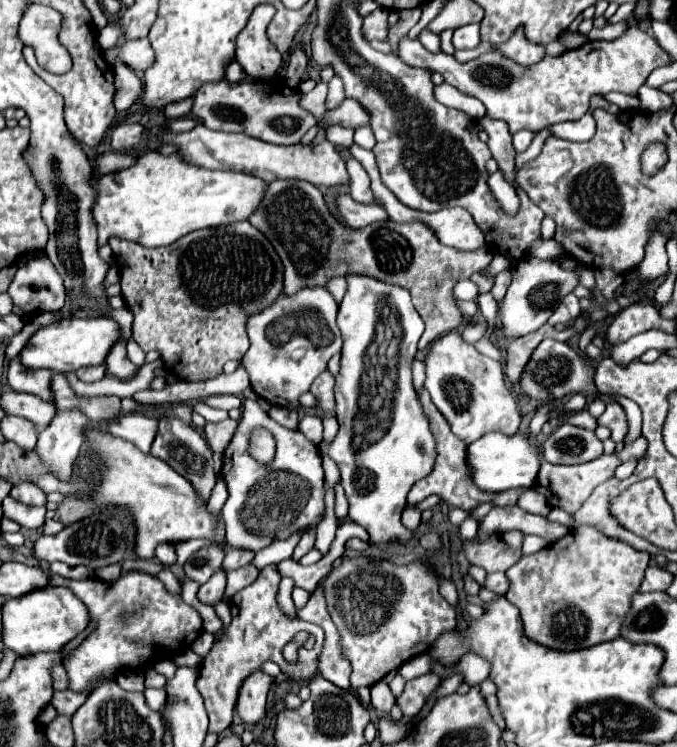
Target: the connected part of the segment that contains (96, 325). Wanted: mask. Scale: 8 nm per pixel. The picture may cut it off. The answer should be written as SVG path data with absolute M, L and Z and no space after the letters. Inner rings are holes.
M69 318L43 326L21 350L21 362L27 368L47 368L53 372L75 372L83 366L105 364L109 348L125 342L121 326L111 318Z

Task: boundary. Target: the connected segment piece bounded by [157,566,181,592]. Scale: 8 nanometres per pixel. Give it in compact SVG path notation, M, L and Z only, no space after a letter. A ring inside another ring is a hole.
M165 566L159 574L157 574L157 578L167 586L167 590L171 592L181 592L181 584L177 582L177 578L175 578L175 574L171 572L171 566Z

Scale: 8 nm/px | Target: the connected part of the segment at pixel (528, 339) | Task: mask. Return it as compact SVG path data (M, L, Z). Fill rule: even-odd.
M543 324L541 330L535 330L527 336L521 336L517 340L513 340L507 348L507 364L505 364L505 374L509 378L511 384L519 384L521 374L525 364L529 362L533 350L545 340L545 338L561 338L561 342L573 338L575 334L579 334L577 328L565 328L561 332L557 332L551 324Z

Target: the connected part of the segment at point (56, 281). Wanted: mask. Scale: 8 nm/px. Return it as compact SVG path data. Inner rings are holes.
M47 256L33 258L17 268L9 296L25 314L59 312L65 304L63 278Z

